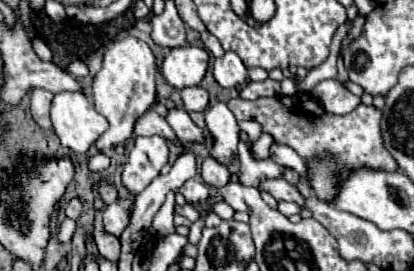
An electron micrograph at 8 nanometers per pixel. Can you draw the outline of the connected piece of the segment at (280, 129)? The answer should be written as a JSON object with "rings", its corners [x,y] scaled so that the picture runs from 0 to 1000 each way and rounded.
{"rings":[[[720,343],[710,358],[633,358],[618,373],[594,373],[594,365],[556,365],[551,373],[556,410],[570,424],[570,439],[604,439],[618,432],[618,446],[633,461],[638,491],[652,491],[662,506],[667,528],[686,528],[700,535],[725,579],[734,587],[754,587],[754,579],[773,579],[773,594],[749,594],[749,683],[763,705],[763,720],[778,742],[797,742],[812,720],[812,675],[826,646],[836,646],[850,624],[865,616],[899,616],[899,624],[932,624],[932,631],[952,631],[961,616],[961,601],[952,594],[952,579],[928,550],[923,535],[923,498],[918,498],[918,439],[923,417],[913,402],[903,402],[899,387],[865,387],[850,417],[841,424],[802,424],[792,410],[783,410],[773,395],[768,373],[758,373],[749,351],[739,343]]]}

